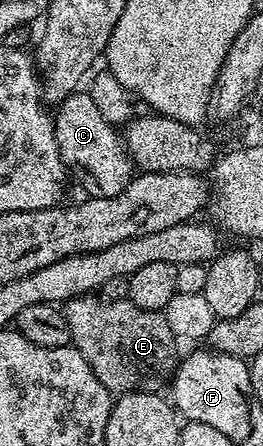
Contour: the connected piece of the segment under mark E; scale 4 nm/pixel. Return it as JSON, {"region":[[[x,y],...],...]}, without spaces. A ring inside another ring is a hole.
{"region":[[[86,295],[72,297],[63,305],[63,312],[73,336],[72,348],[81,352],[83,359],[87,359],[91,371],[95,371],[95,379],[99,379],[99,383],[103,383],[103,387],[107,387],[110,394],[120,395],[144,390],[160,377],[172,378],[179,364],[179,345],[168,327],[164,312],[135,307],[128,299],[113,300],[117,301],[100,301],[97,295]]]}

